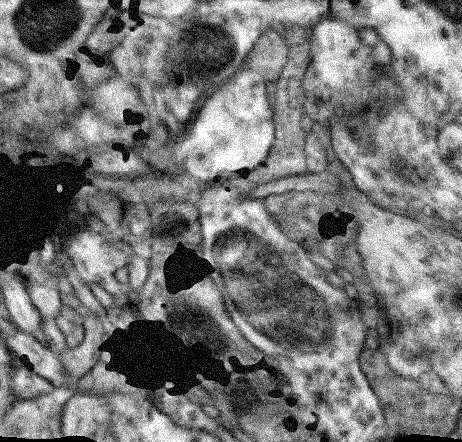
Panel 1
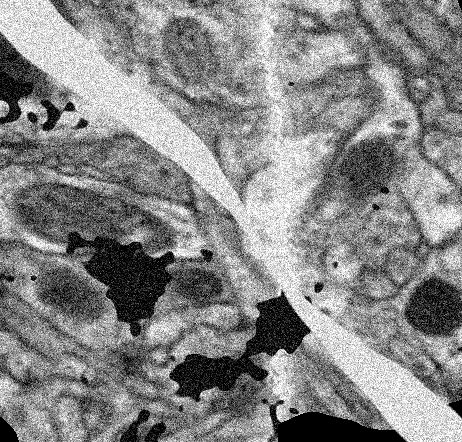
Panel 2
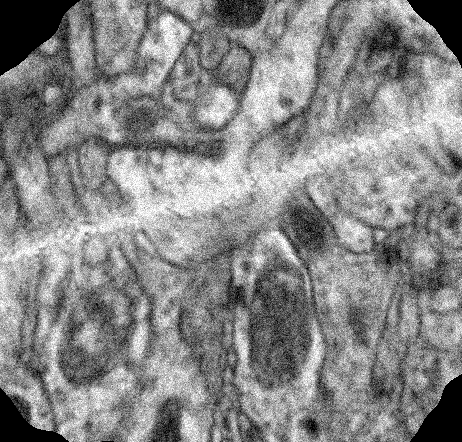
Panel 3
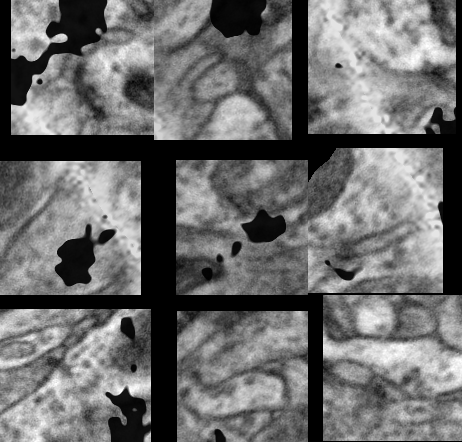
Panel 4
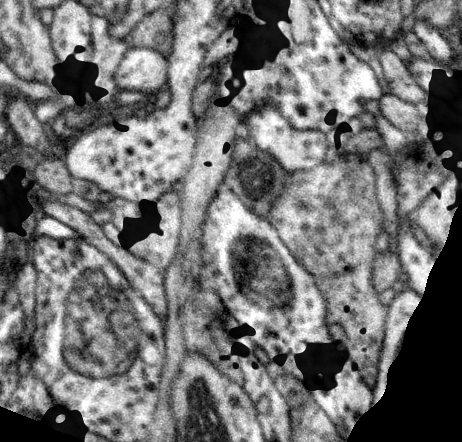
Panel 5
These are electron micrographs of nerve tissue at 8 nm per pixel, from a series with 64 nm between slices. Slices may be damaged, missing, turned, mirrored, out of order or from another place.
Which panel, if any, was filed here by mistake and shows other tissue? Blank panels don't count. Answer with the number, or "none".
none

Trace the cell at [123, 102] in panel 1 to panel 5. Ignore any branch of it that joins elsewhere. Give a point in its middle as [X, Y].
[145, 68]

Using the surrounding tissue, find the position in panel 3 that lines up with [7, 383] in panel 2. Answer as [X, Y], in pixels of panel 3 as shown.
[442, 365]

